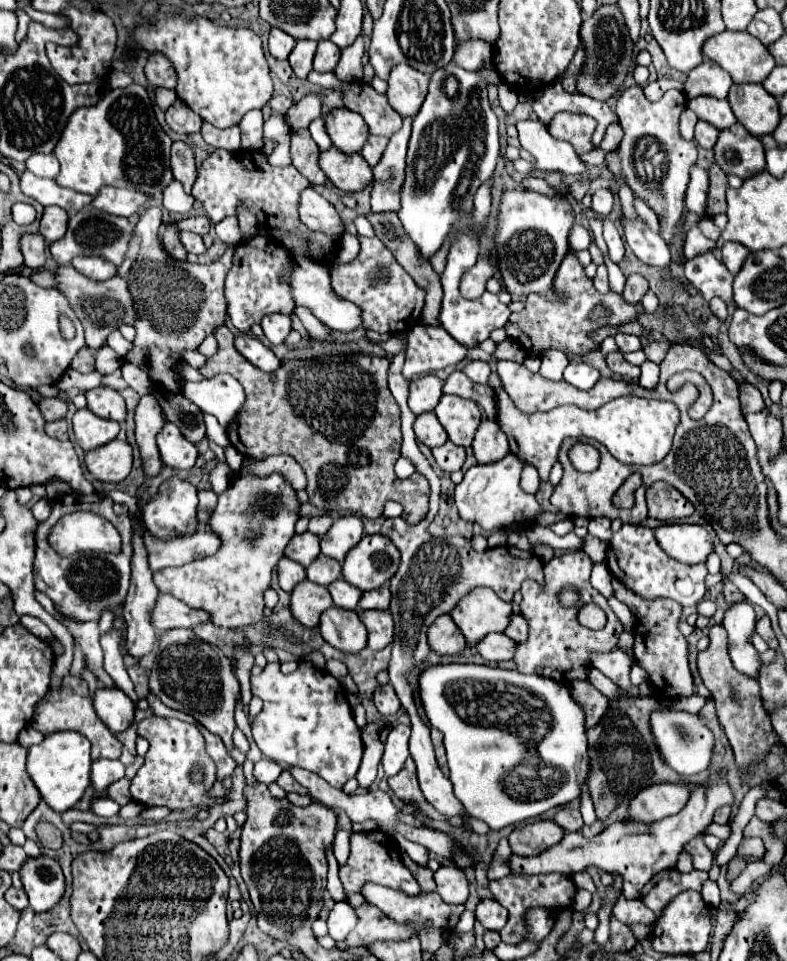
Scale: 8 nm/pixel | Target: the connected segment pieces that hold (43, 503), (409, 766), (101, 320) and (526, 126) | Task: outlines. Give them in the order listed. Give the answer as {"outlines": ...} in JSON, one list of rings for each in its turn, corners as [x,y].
{"outlines":[[[[43,498],[43,500],[35,502],[35,504],[31,506],[31,512],[35,514],[35,518],[37,518],[39,522],[43,522],[43,520],[49,516],[49,512],[51,512],[51,504],[49,504],[49,500]]],[[[407,760],[403,770],[397,776],[389,778],[389,786],[391,786],[391,790],[395,792],[395,796],[399,800],[403,800],[403,802],[415,802],[427,818],[431,818],[431,820],[445,820],[447,822],[447,818],[443,818],[435,808],[431,808],[429,802],[423,798],[423,794],[419,790],[419,782],[417,782],[413,760]]],[[[71,264],[59,266],[53,276],[55,276],[55,282],[57,282],[57,290],[65,294],[71,308],[75,310],[75,316],[81,320],[81,324],[85,328],[85,340],[87,340],[87,346],[91,350],[101,348],[105,344],[107,336],[113,330],[117,330],[119,326],[133,324],[135,310],[133,310],[133,304],[131,304],[131,294],[127,290],[127,282],[123,278],[113,276],[105,282],[95,282],[95,280],[79,274]]],[[[519,120],[517,124],[521,146],[535,156],[534,166],[518,158],[512,162],[515,170],[559,170],[565,174],[583,174],[585,164],[579,160],[573,146],[565,140],[555,140],[539,120]]]]}

